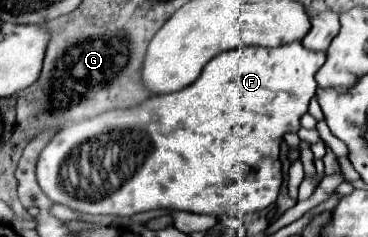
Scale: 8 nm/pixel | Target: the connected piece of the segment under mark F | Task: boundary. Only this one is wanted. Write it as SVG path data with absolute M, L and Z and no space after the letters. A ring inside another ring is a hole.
M301 41L277 47L277 49L263 49L263 47L239 47L233 51L225 51L217 57L213 57L205 69L201 71L199 79L191 83L189 87L169 93L169 95L157 95L151 97L135 107L129 109L113 109L97 115L95 119L85 119L73 125L63 127L53 135L53 139L45 145L45 149L39 153L37 159L37 183L43 189L43 193L59 205L65 205L77 213L85 215L117 215L117 217L129 217L135 213L151 211L151 209L177 209L177 211L189 211L189 213L205 213L205 215L247 215L267 209L275 199L279 197L281 185L283 185L283 173L281 173L281 143L283 135L297 133L301 129L301 117L307 111L309 99L317 91L315 73L325 63L325 53L313 53L301 45Z

